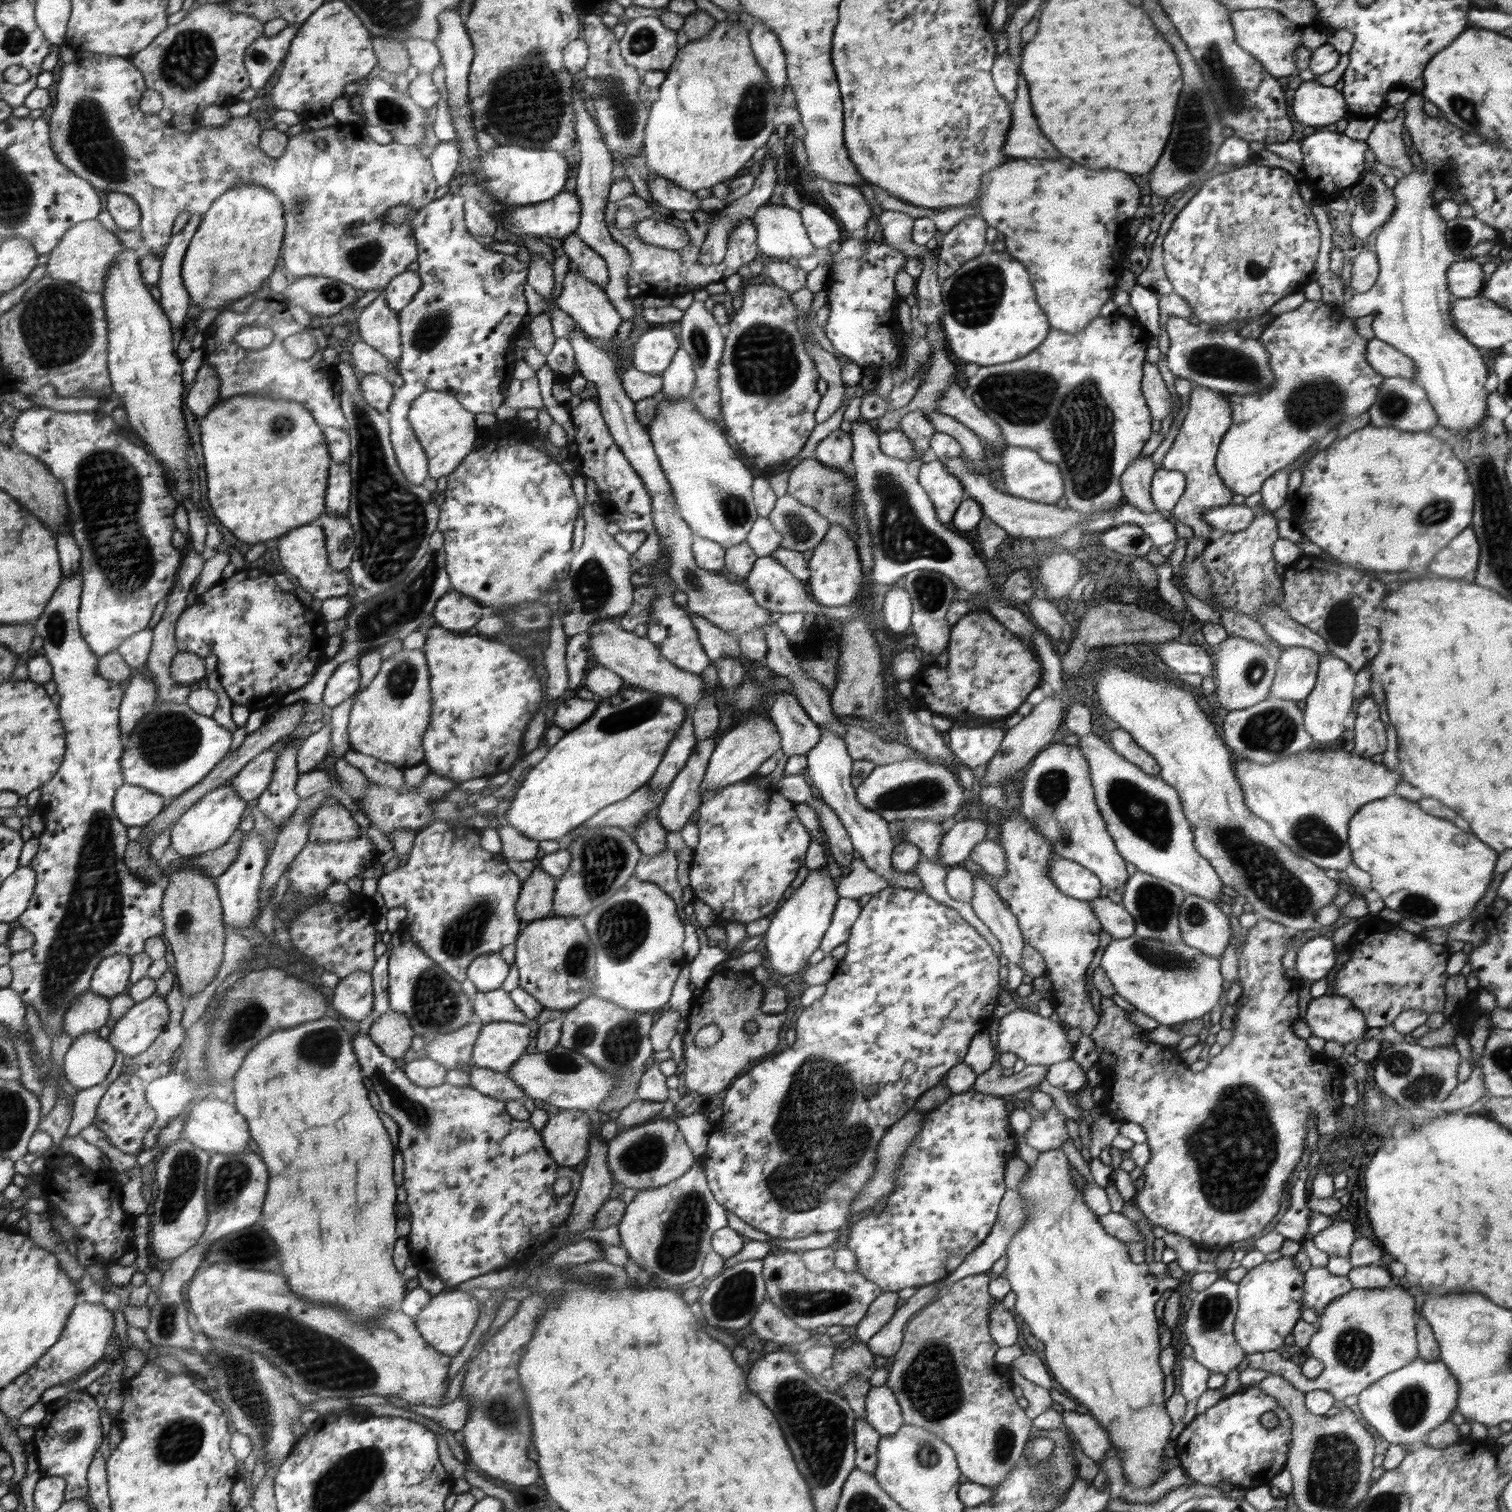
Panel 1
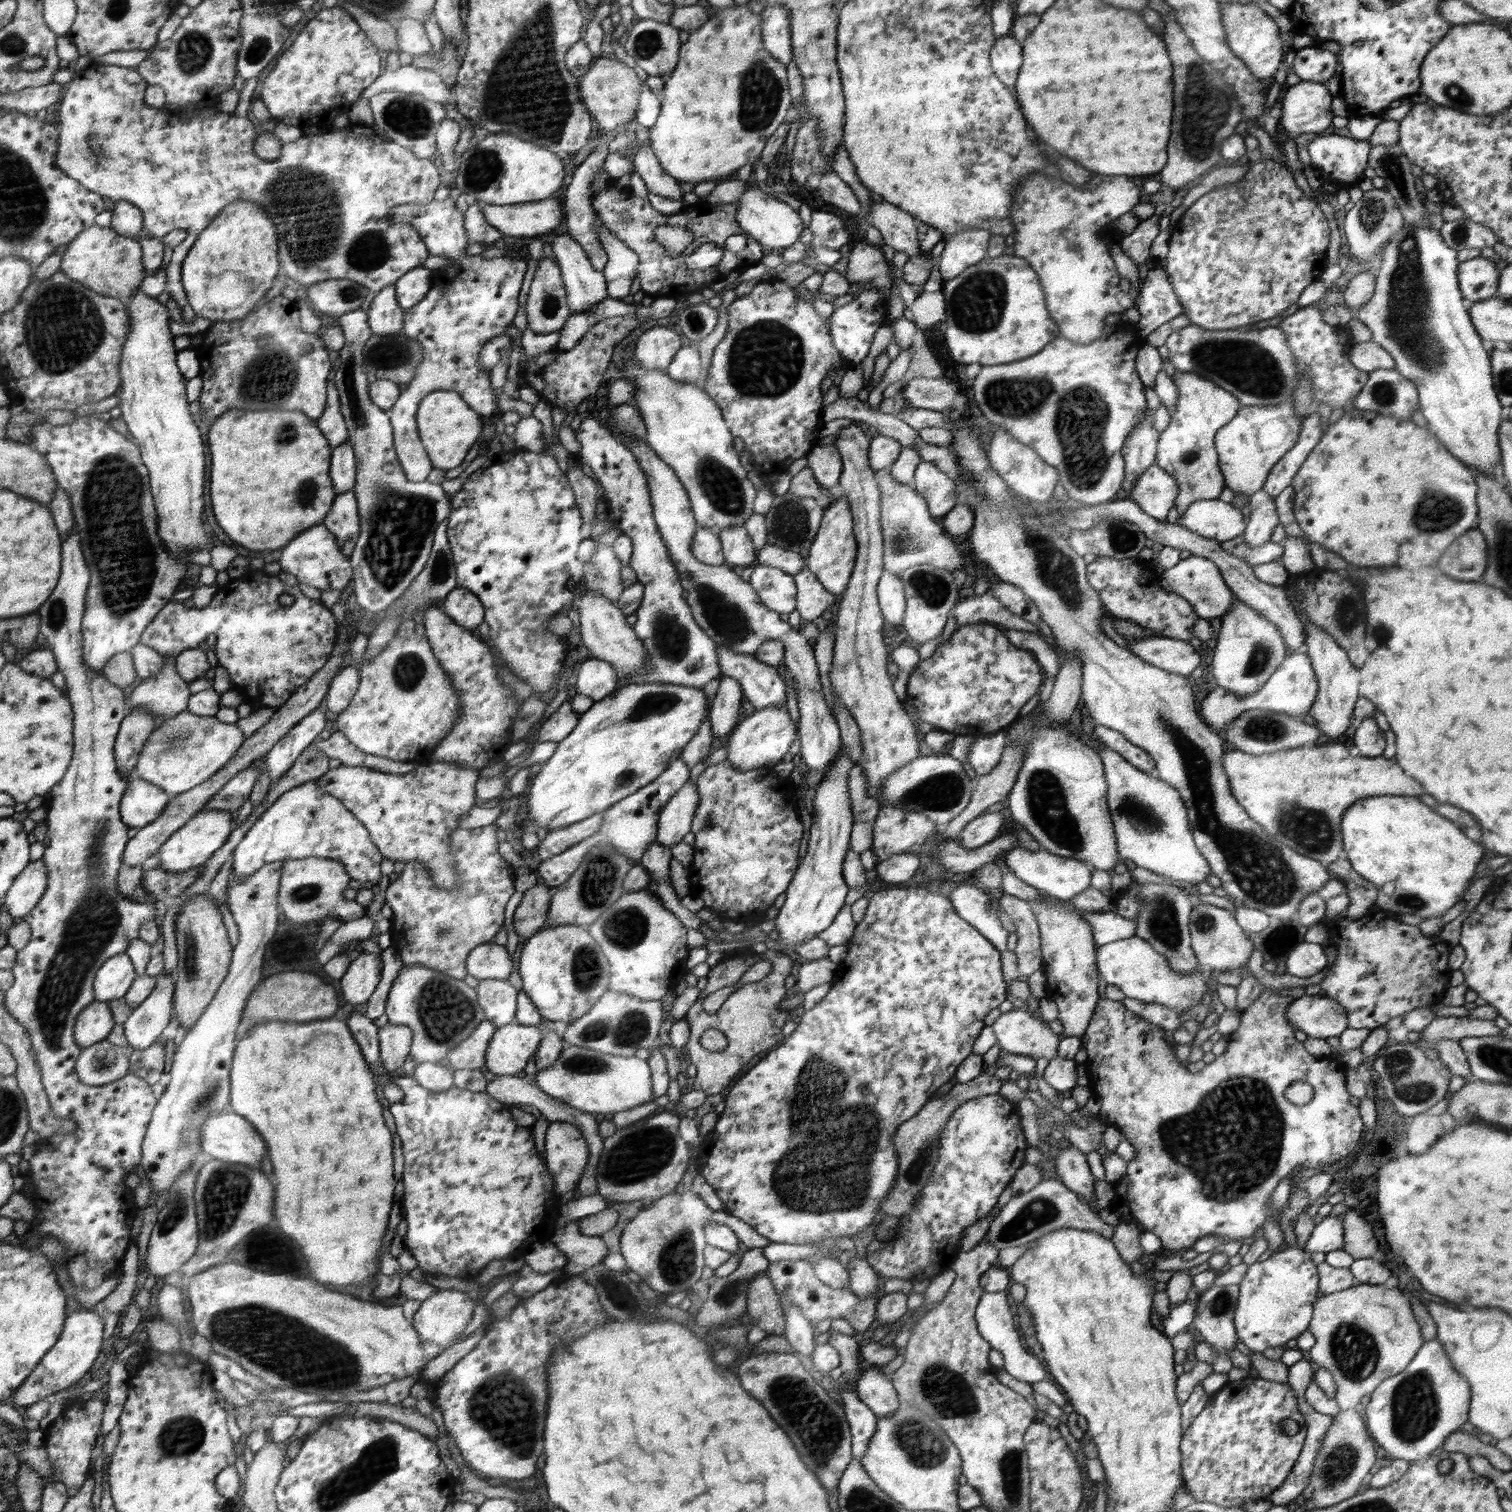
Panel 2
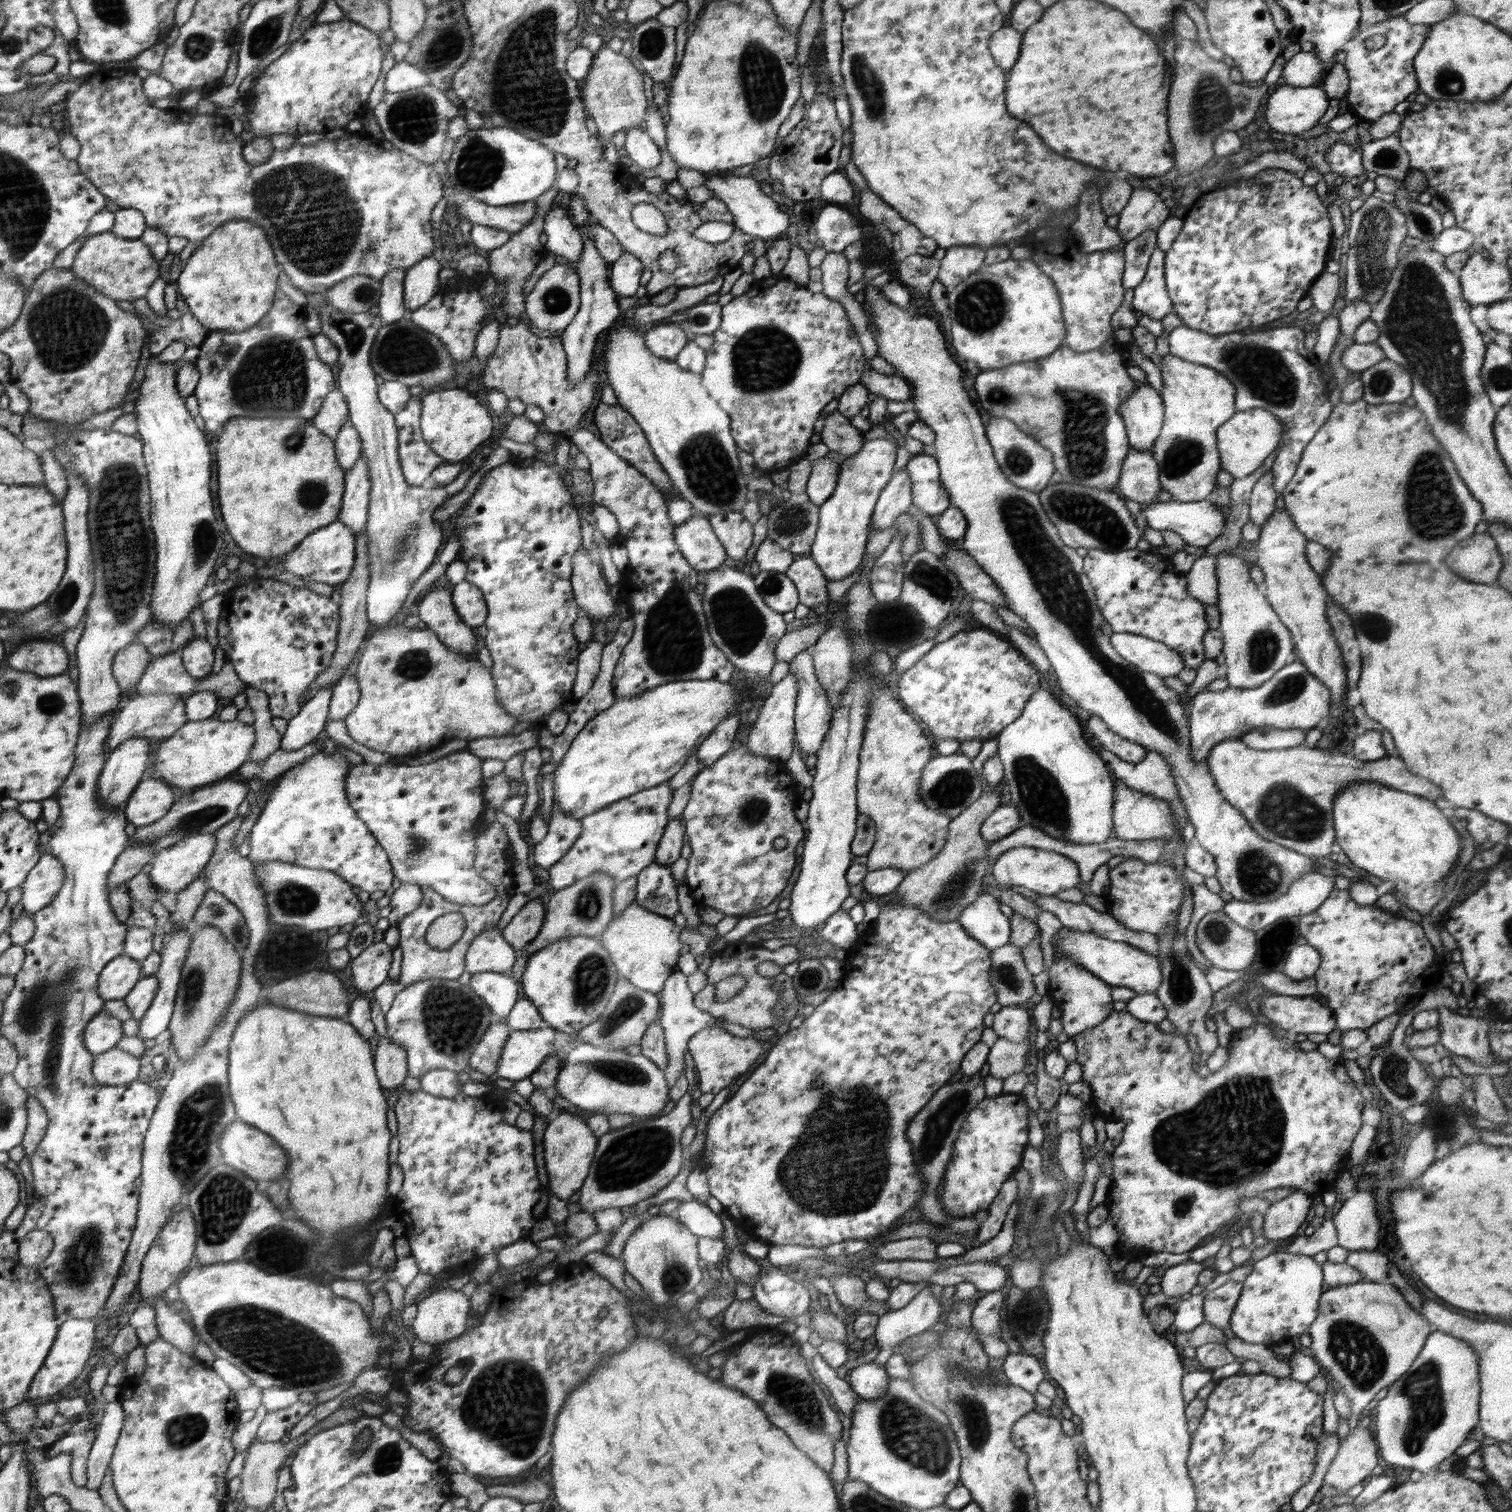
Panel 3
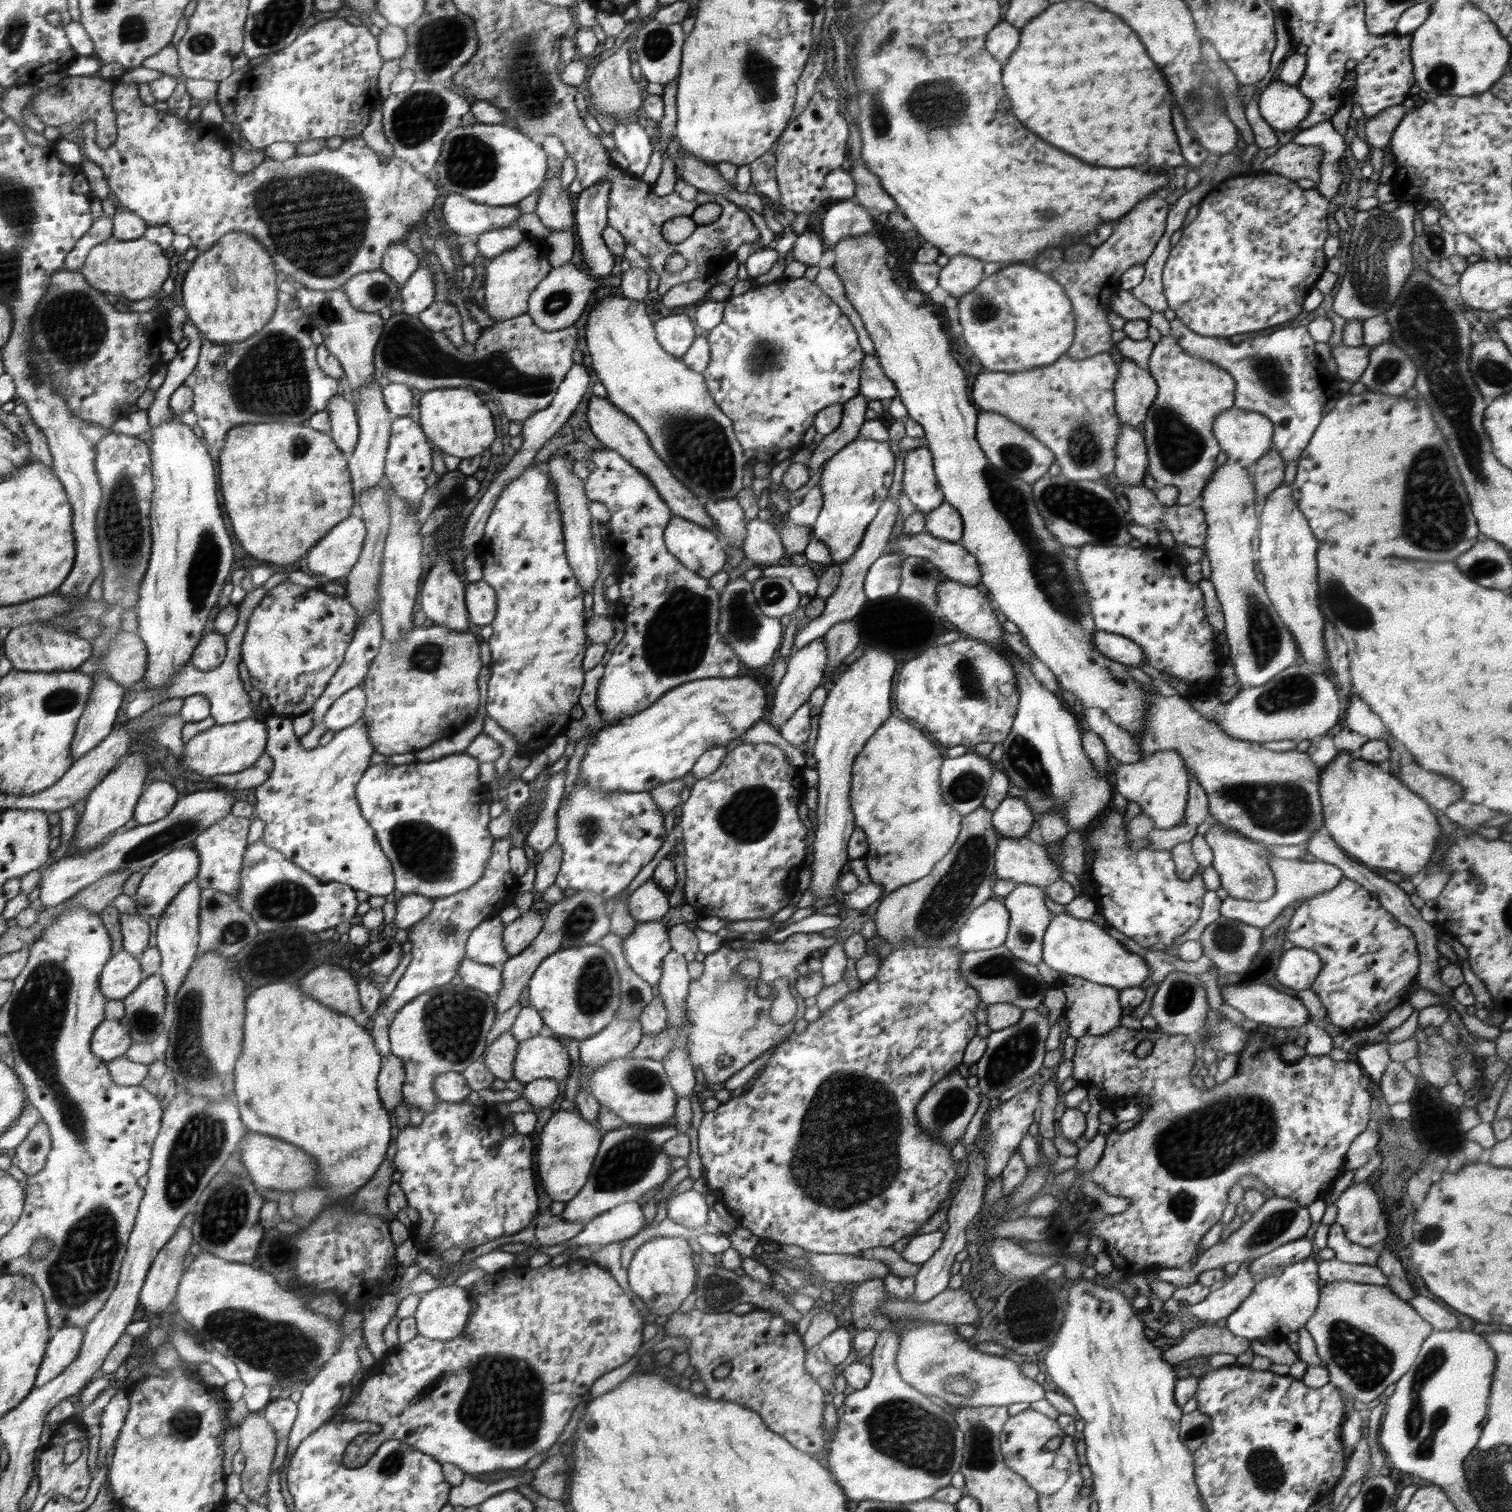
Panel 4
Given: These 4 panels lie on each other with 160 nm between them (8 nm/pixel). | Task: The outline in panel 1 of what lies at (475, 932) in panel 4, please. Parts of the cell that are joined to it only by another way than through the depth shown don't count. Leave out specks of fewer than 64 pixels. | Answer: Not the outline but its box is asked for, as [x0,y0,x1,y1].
[467,953,508,992]

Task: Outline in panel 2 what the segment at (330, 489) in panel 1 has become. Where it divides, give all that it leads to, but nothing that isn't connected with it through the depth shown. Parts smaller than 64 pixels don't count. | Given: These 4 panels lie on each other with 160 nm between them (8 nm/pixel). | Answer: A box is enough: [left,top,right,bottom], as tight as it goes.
[331,439,356,494]

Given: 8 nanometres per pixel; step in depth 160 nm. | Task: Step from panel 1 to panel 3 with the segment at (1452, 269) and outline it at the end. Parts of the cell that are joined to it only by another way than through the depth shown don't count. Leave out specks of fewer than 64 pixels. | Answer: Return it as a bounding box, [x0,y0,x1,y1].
[1457,253,1511,306]

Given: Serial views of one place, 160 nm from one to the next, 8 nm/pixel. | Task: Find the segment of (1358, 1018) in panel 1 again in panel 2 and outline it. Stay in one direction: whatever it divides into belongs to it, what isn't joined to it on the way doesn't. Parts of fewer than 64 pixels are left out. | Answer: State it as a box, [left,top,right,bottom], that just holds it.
[1286,994,1348,1040]

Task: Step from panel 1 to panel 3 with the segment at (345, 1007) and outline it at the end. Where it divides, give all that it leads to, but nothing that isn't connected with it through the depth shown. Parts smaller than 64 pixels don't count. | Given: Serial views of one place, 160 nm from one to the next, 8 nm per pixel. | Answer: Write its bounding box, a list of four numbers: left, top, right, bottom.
[351,940,393,995]

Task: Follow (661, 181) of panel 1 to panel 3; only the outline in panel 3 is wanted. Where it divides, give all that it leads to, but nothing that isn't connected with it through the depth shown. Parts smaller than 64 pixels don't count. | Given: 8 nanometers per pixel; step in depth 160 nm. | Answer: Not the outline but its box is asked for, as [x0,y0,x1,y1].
[624,127,660,168]

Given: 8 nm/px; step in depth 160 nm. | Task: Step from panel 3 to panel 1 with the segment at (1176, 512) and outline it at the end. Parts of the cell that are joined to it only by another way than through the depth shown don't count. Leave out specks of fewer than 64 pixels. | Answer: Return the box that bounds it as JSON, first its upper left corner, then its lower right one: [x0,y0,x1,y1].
[1203,503,1255,533]

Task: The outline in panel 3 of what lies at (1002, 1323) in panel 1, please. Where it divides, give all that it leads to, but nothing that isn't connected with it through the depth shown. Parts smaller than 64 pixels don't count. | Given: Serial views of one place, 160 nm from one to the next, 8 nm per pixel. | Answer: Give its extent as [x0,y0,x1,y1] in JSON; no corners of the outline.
[971,1291,1044,1394]

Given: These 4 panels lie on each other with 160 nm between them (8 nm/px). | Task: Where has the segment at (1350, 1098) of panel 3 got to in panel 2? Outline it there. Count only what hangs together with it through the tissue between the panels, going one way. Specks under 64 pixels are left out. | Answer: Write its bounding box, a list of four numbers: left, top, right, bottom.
[1081,989,1363,1253]

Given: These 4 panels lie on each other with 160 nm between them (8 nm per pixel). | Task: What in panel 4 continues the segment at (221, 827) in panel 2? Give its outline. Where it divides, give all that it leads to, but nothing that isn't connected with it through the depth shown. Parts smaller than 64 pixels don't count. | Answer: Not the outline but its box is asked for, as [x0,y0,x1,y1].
[133,846,199,917]

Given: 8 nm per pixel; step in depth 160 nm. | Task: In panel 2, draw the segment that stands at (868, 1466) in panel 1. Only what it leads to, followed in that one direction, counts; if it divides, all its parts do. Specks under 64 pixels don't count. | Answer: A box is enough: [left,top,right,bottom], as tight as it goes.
[833,1387,879,1461]

